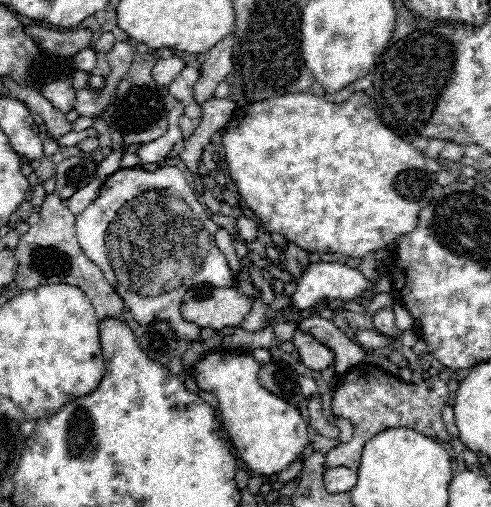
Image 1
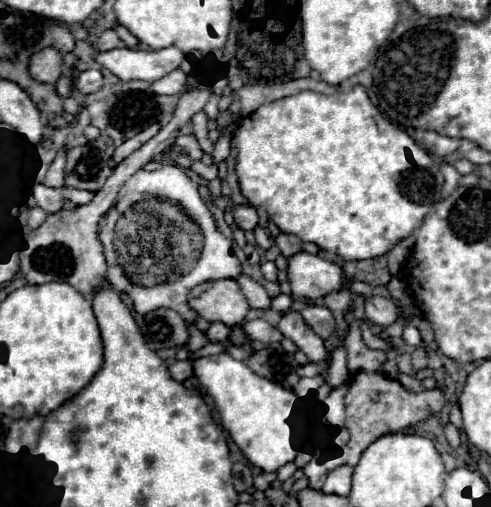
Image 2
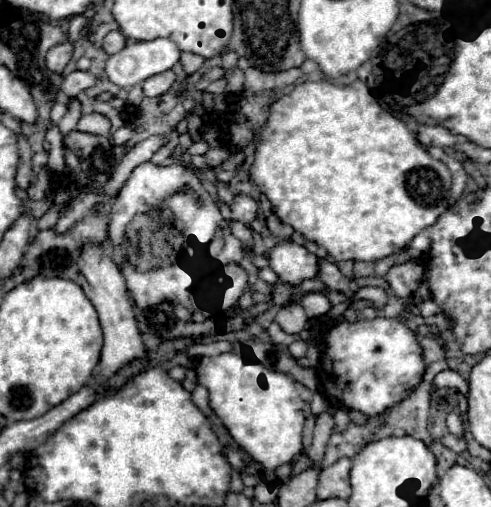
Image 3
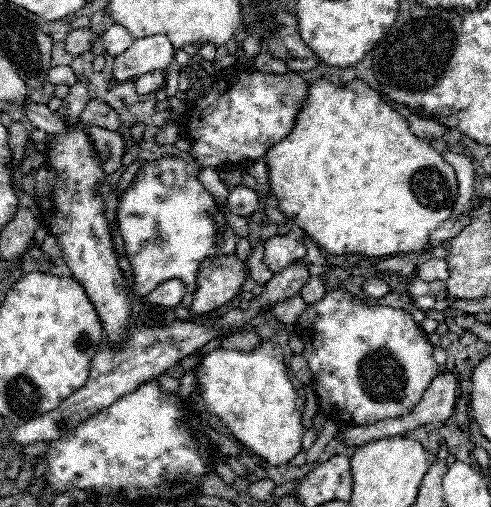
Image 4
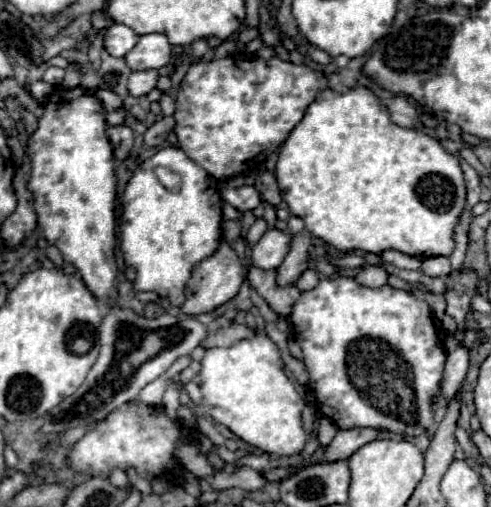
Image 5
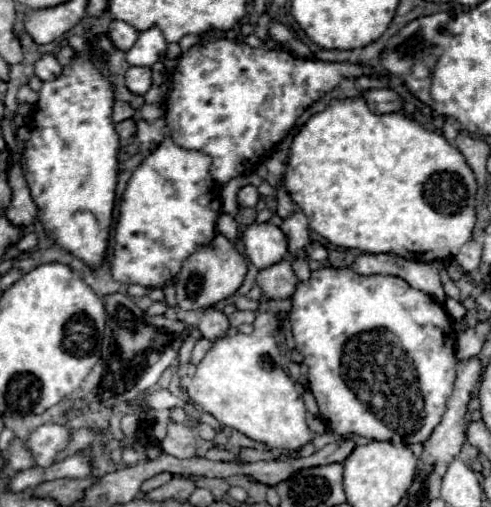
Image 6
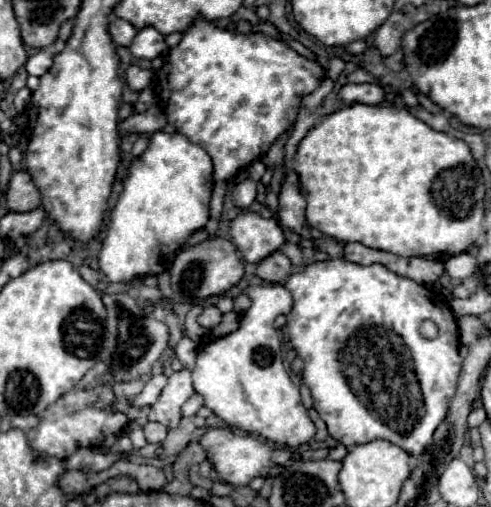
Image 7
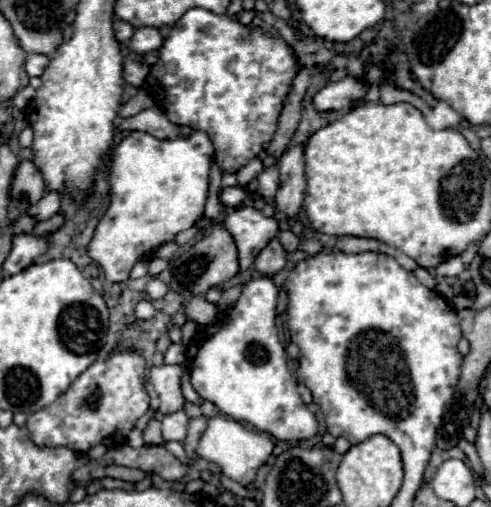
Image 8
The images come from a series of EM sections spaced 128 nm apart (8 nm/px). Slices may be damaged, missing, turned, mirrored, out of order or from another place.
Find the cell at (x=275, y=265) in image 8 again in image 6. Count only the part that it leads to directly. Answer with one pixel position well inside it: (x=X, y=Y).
(x=279, y=282)

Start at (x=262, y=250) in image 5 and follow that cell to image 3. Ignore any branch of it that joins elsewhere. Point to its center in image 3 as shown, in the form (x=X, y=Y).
(x=293, y=264)

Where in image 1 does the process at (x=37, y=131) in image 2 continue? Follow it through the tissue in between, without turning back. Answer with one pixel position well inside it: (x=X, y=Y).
(x=12, y=116)

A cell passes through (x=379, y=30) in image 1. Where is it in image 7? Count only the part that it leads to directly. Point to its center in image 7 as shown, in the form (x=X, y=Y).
(x=339, y=1)

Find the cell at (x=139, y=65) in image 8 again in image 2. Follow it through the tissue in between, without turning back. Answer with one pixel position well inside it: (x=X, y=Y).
(x=176, y=82)

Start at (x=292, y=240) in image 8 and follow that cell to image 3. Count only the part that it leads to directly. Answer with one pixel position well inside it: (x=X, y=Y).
(x=316, y=304)

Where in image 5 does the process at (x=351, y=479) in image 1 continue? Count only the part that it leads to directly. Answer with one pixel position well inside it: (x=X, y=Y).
(x=322, y=485)

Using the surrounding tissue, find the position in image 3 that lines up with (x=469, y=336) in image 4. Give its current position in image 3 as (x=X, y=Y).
(x=469, y=336)

